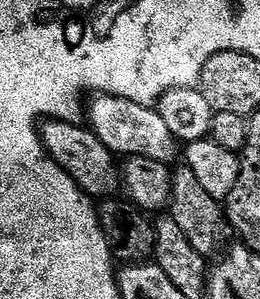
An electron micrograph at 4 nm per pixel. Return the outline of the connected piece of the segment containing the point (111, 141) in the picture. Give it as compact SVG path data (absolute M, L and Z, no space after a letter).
M100 92L93 98L96 99L89 106L87 103L86 106L86 118L88 114L86 122L98 136L98 140L102 140L102 144L106 144L108 150L116 154L120 152L119 155L122 156L137 154L163 163L169 161L168 157L172 154L174 139L170 128L166 128L159 109L143 106L134 100L126 100L119 94Z

